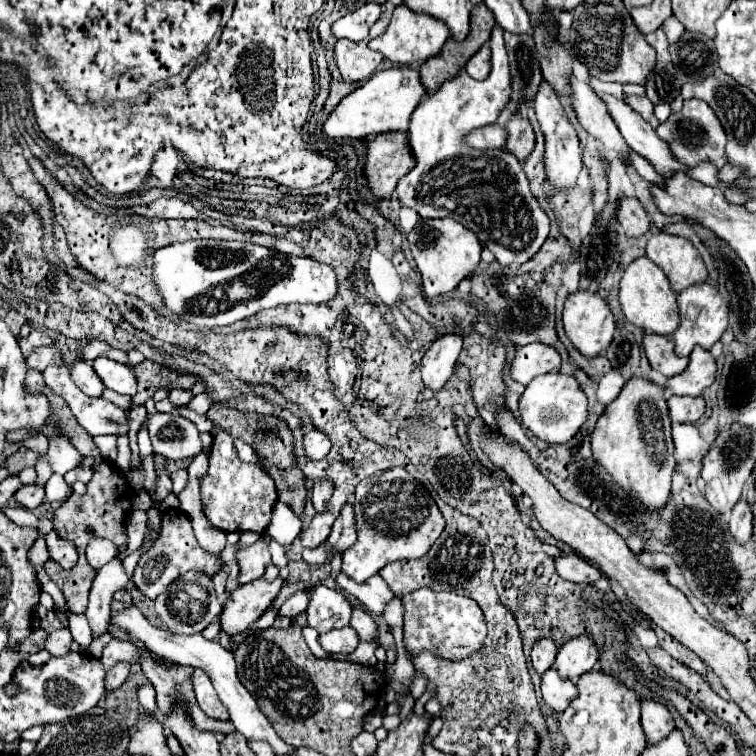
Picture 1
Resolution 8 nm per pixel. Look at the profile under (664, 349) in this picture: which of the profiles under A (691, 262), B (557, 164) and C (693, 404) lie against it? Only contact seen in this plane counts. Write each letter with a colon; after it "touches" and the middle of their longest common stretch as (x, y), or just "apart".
A: apart
B: apart
C: apart

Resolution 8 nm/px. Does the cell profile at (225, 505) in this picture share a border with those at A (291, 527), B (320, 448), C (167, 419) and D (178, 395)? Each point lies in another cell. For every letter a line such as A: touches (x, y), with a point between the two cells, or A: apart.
A: touches (271, 516)
B: apart
C: touches (188, 420)
D: touches (181, 403)

